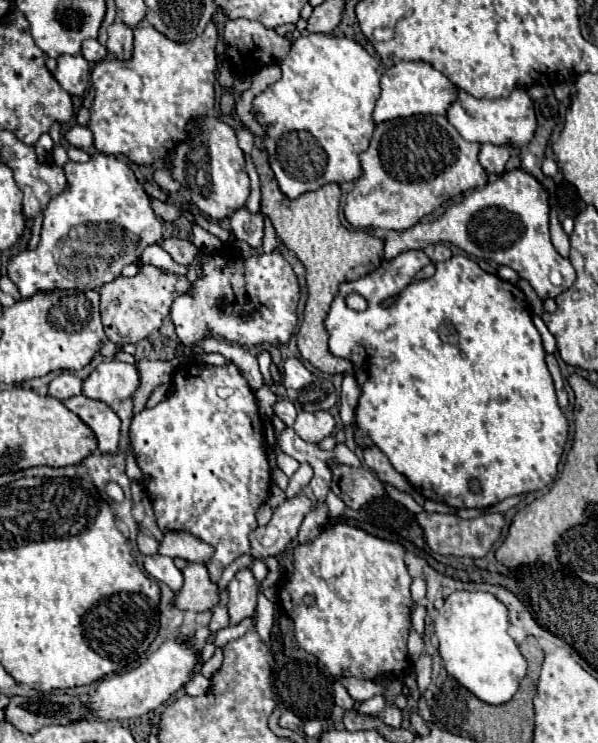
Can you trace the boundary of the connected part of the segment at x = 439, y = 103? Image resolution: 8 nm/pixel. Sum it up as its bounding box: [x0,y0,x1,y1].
[373,60,455,124]

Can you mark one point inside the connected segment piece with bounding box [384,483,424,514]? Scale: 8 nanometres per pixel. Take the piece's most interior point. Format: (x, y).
(406, 499)

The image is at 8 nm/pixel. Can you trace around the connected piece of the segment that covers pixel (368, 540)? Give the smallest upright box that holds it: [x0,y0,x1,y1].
[279,524,411,684]

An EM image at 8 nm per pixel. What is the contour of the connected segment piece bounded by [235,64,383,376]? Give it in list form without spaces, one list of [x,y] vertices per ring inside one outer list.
[[[271,64],[267,68],[259,68],[257,72],[253,72],[251,78],[253,78],[253,84],[249,90],[245,90],[241,94],[239,102],[235,104],[235,112],[241,120],[241,124],[245,128],[249,128],[253,132],[253,136],[257,138],[253,152],[251,152],[251,160],[257,168],[259,182],[261,182],[261,214],[265,214],[269,220],[273,220],[273,228],[275,228],[277,236],[281,238],[281,242],[289,250],[293,250],[297,254],[297,258],[301,260],[301,264],[305,266],[305,280],[307,280],[307,288],[309,288],[309,300],[305,304],[305,318],[303,318],[301,328],[297,332],[297,348],[303,358],[307,358],[317,370],[321,370],[325,374],[333,376],[333,374],[353,372],[353,366],[349,360],[335,358],[329,354],[323,318],[327,316],[329,304],[331,304],[331,300],[337,292],[337,286],[341,282],[351,280],[353,274],[355,274],[355,278],[361,274],[367,274],[379,266],[379,262],[383,258],[383,240],[373,238],[367,232],[353,232],[353,230],[347,230],[345,226],[341,226],[339,214],[337,214],[339,202],[341,202],[339,184],[325,184],[317,192],[305,192],[297,200],[287,200],[279,192],[277,182],[273,178],[273,172],[267,164],[264,143],[265,129],[261,128],[257,124],[257,120],[253,118],[251,102],[259,92],[263,92],[269,84],[273,84],[281,78],[281,68],[277,64]]]

